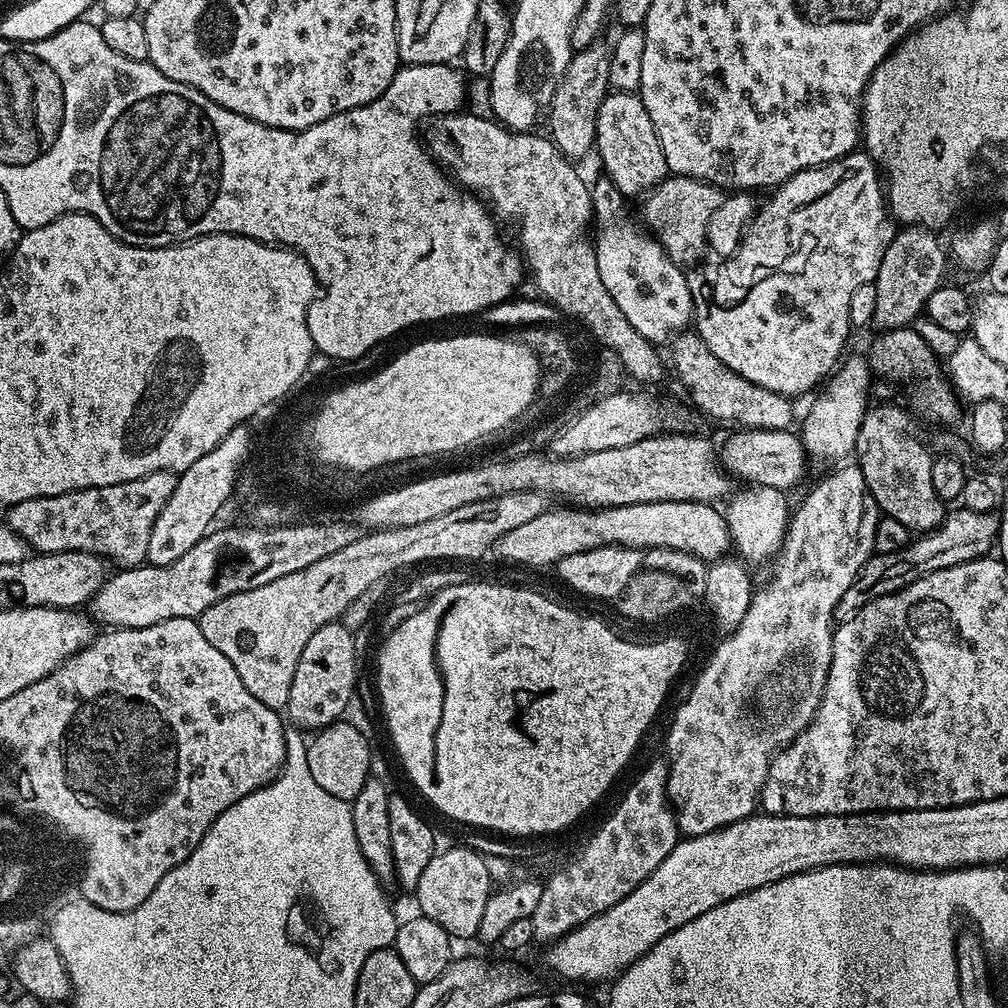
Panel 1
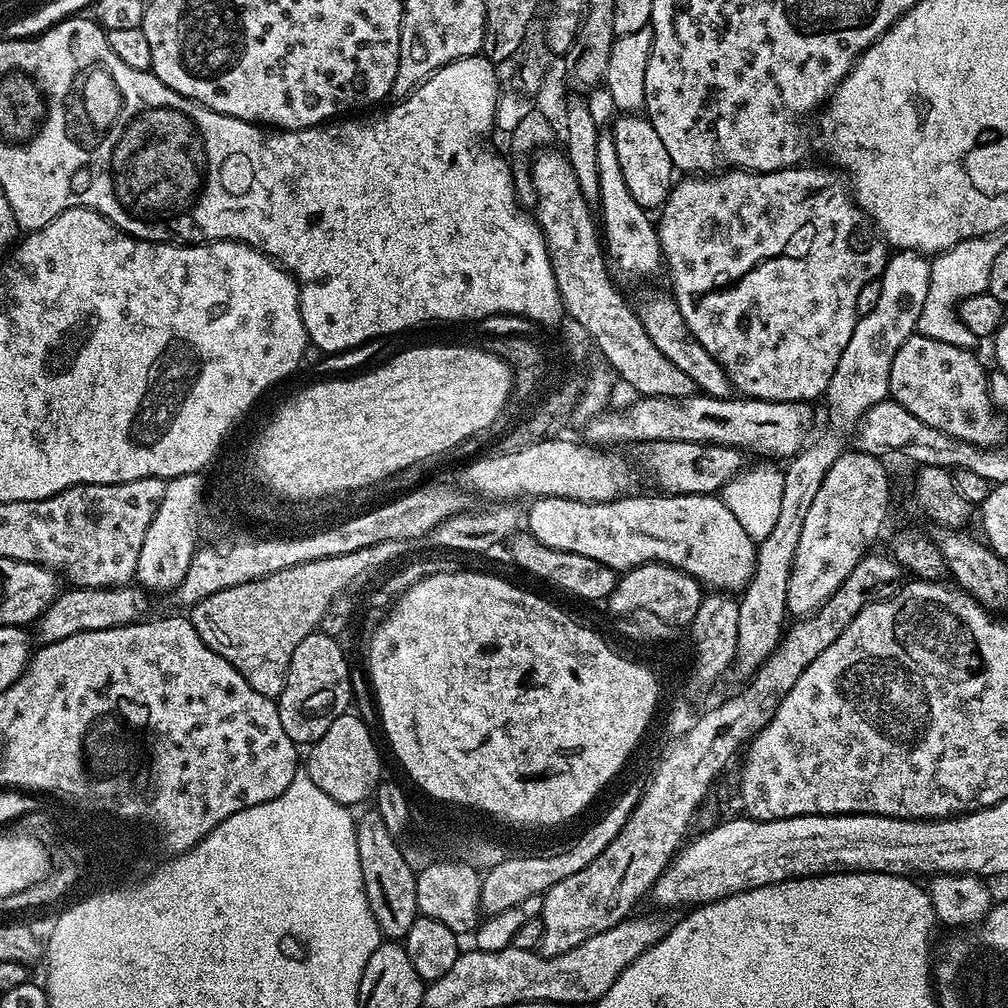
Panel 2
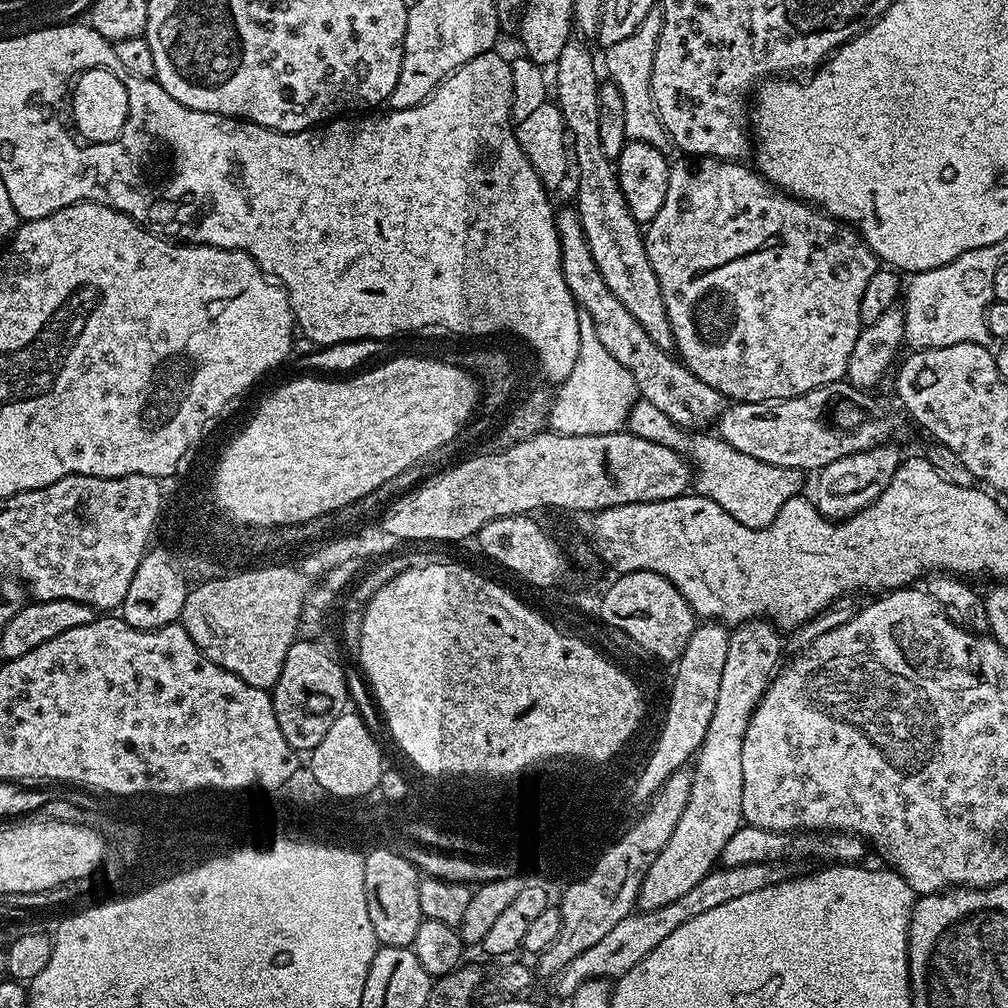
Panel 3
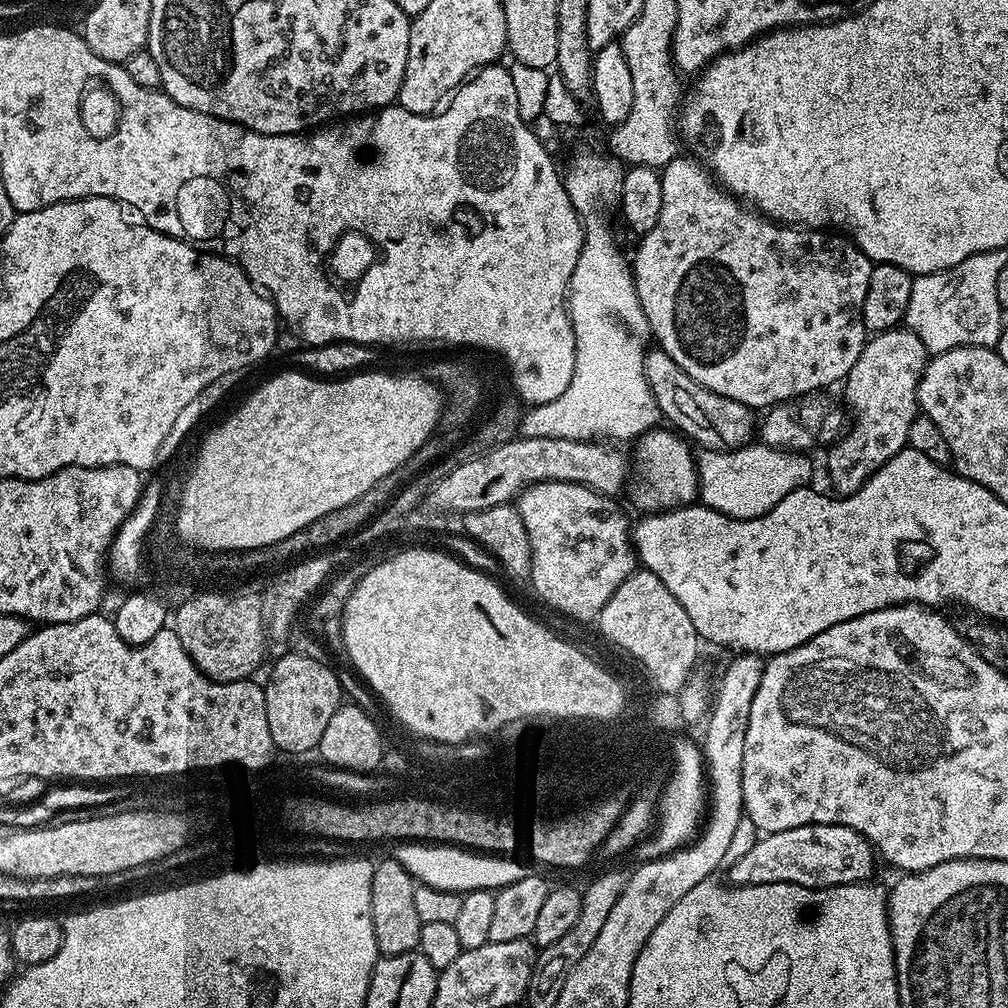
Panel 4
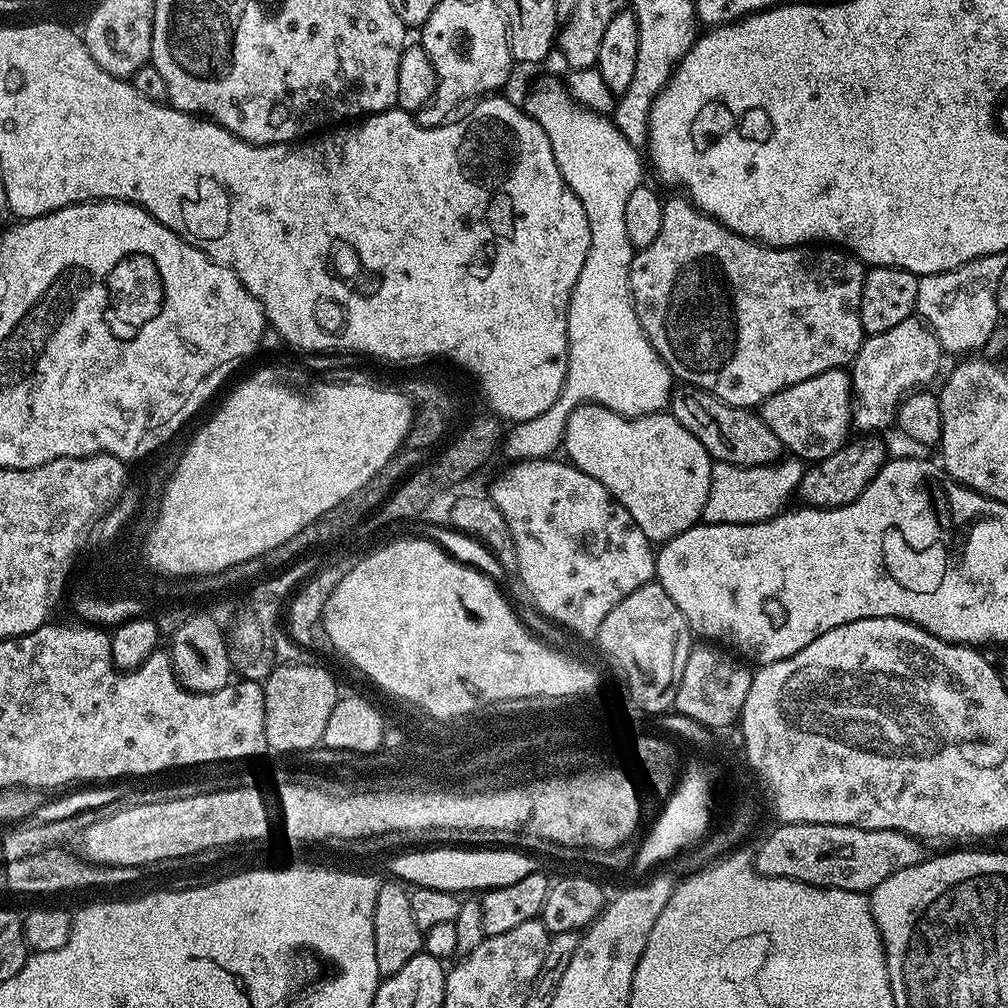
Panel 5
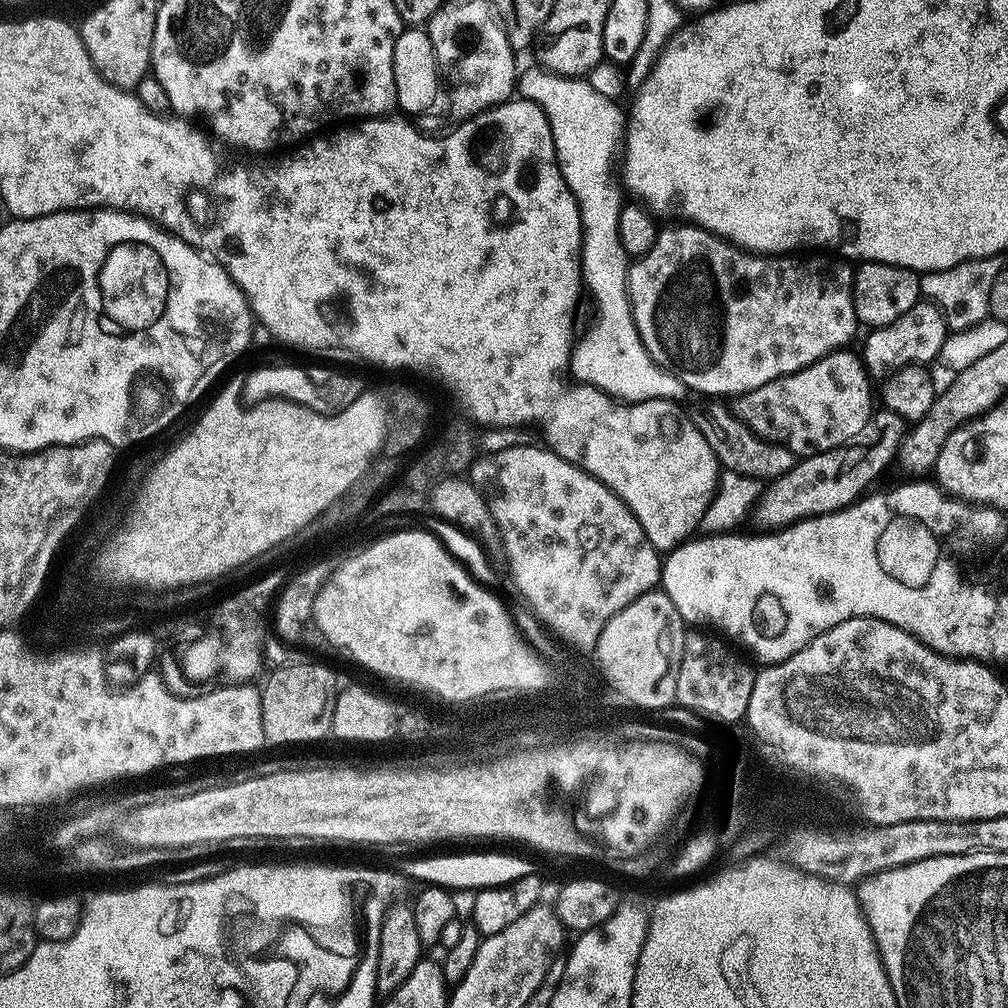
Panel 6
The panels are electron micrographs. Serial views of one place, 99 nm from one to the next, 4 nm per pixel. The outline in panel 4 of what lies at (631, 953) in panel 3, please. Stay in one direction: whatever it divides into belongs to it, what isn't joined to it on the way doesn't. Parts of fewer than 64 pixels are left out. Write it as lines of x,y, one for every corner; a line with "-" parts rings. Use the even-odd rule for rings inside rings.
811,824
794,826
790,830
778,830
761,835
753,840
750,850
727,865
729,885
737,888
762,886
763,884
797,884
803,888
833,888
843,884
862,884
872,872
874,849
871,842
862,834
837,824

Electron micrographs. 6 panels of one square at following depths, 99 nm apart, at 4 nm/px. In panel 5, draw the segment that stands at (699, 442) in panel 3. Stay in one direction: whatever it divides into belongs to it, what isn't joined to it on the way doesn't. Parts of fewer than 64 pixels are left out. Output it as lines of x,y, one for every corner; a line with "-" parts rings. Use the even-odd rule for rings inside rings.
781,458
775,464
760,466
713,463
710,498
706,498
703,523
761,524
764,520
771,520
799,489
805,467
805,461
799,458

